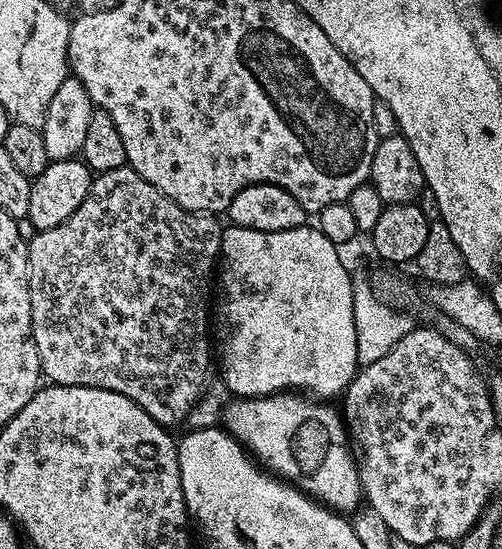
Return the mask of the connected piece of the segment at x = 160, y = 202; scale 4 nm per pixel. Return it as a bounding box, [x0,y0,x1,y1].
[27,165,224,428]

